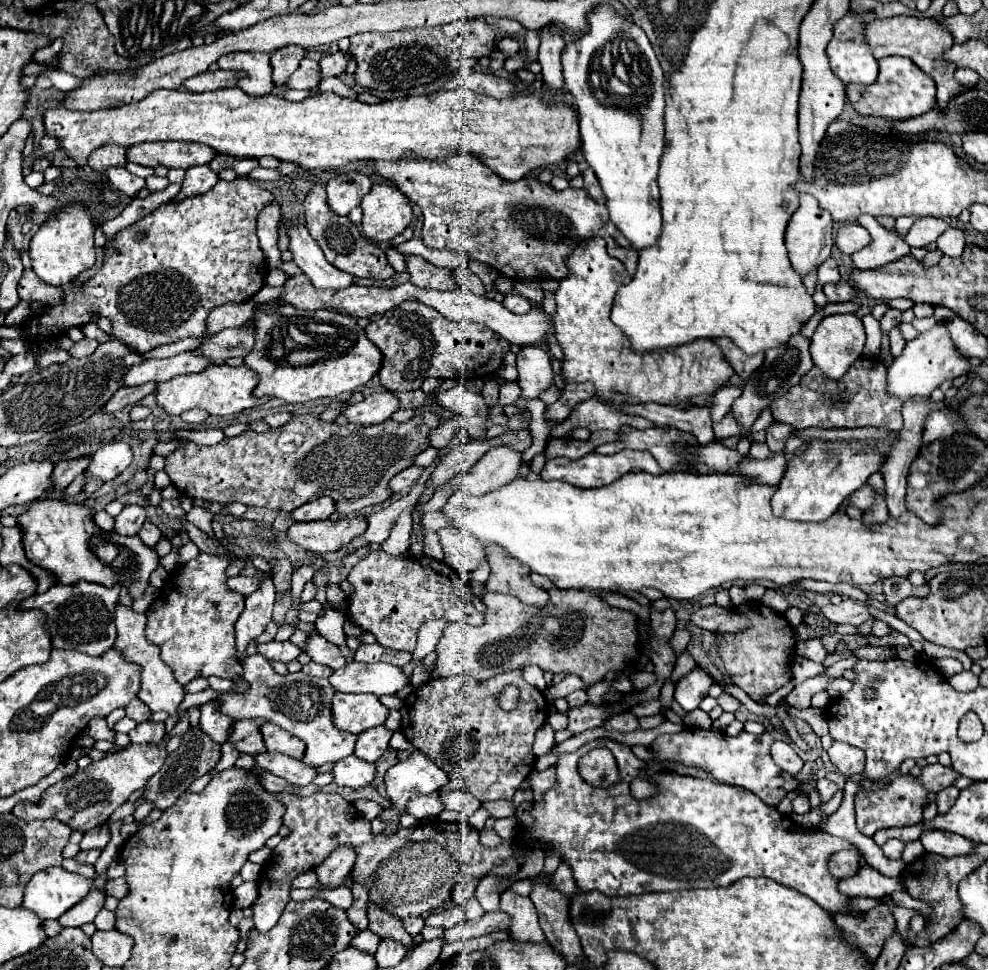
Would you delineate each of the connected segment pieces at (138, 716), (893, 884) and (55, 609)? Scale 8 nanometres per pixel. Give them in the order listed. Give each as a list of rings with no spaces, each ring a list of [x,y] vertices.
[[[134,698],[134,700],[132,700],[124,710],[126,710],[126,716],[132,718],[132,720],[136,720],[138,724],[140,724],[140,722],[146,722],[148,716],[152,714],[150,708],[148,708],[142,700],[138,700],[138,698]]]
[[[863,864],[854,878],[840,880],[840,890],[850,898],[854,896],[866,896],[866,898],[884,898],[892,892],[905,890],[901,877],[886,878],[878,874],[868,864]]]
[[[80,580],[78,584],[54,584],[44,594],[32,594],[24,598],[18,606],[20,610],[40,610],[46,614],[46,632],[52,638],[54,648],[68,648],[78,650],[90,656],[102,656],[106,650],[112,648],[116,640],[116,626],[114,626],[114,610],[118,600],[120,588],[106,588],[100,584],[90,584]]]

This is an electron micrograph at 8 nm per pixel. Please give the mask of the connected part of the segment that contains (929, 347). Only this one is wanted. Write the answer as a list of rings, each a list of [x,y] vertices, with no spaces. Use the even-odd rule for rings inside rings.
[[[936,324],[934,328],[926,330],[924,334],[916,336],[912,342],[908,342],[898,358],[888,366],[886,376],[886,394],[892,398],[900,398],[900,402],[908,402],[918,398],[930,398],[932,390],[936,390],[942,382],[954,380],[956,376],[968,374],[970,366],[968,360],[956,350],[952,344],[948,332],[942,324]]]

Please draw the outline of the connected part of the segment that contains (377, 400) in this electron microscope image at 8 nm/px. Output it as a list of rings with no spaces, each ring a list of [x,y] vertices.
[[[378,392],[366,396],[358,404],[350,404],[348,408],[342,410],[342,414],[348,418],[348,422],[354,424],[380,424],[388,420],[398,408],[400,404],[390,392]]]

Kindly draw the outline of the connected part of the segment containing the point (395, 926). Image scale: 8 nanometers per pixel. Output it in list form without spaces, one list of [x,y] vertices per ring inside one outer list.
[[[368,904],[368,920],[370,920],[368,928],[374,934],[378,934],[382,940],[386,940],[386,938],[396,940],[396,942],[404,944],[404,948],[408,948],[408,950],[412,950],[416,946],[414,938],[402,928],[402,920],[396,918],[396,916],[386,914],[376,904]]]

